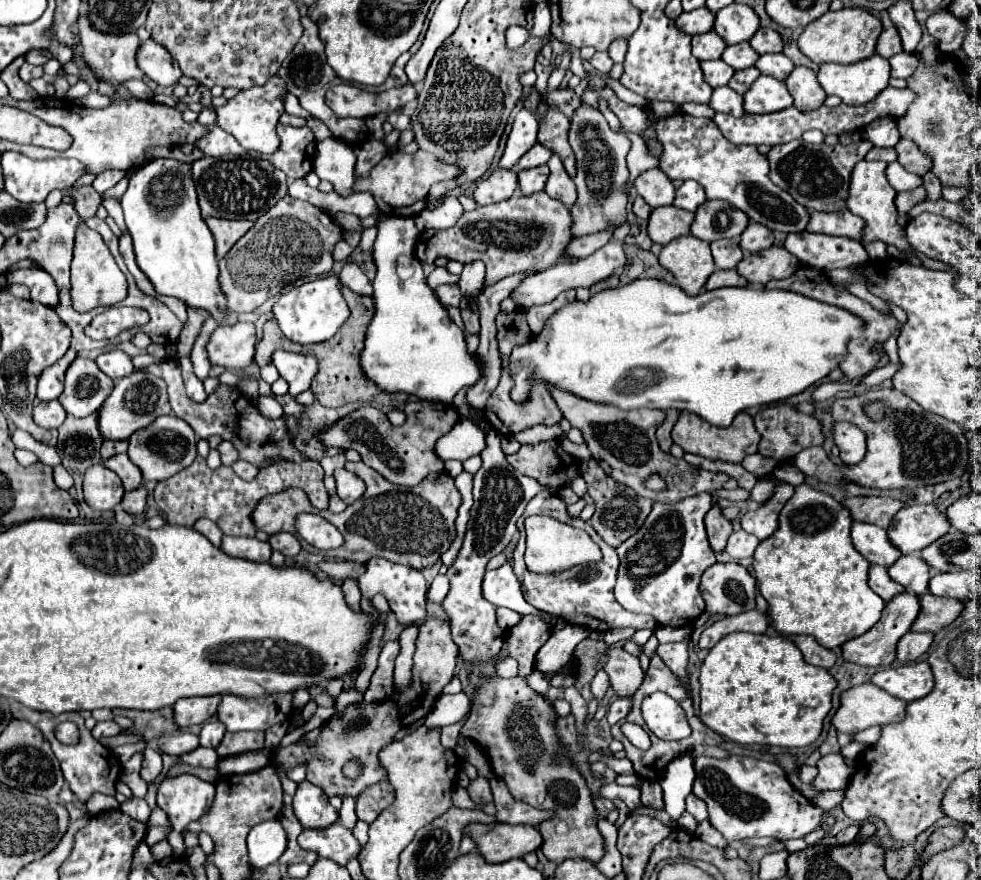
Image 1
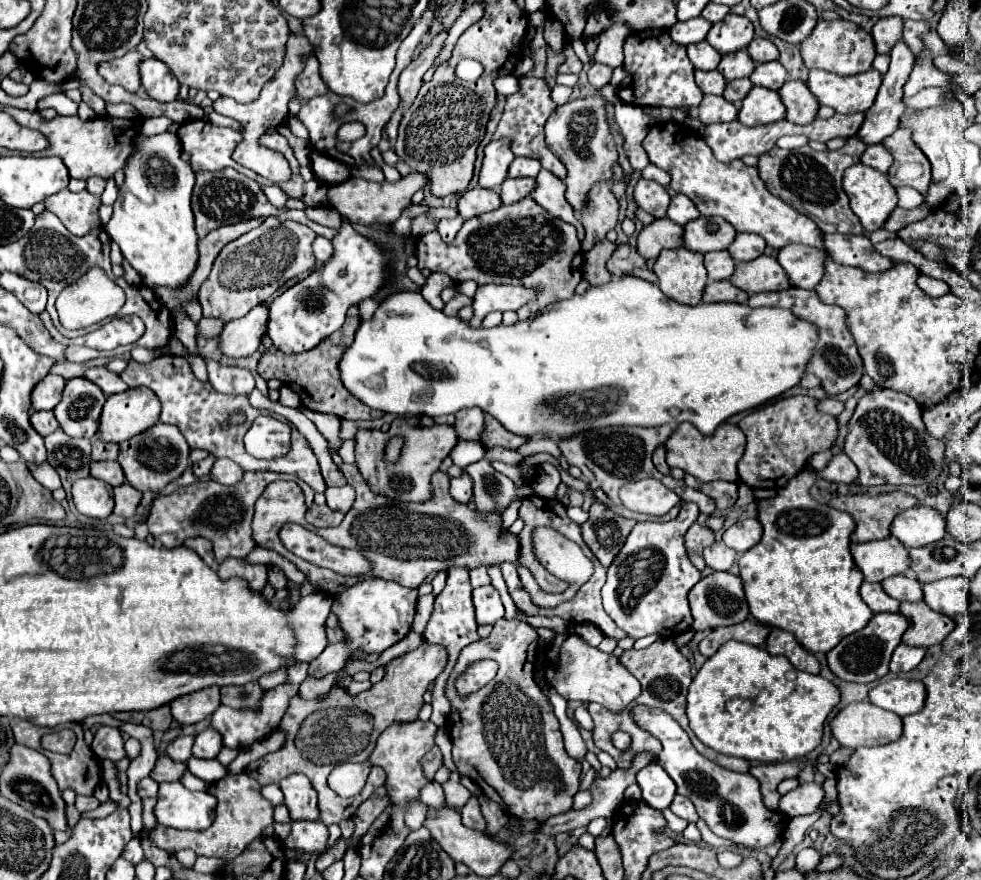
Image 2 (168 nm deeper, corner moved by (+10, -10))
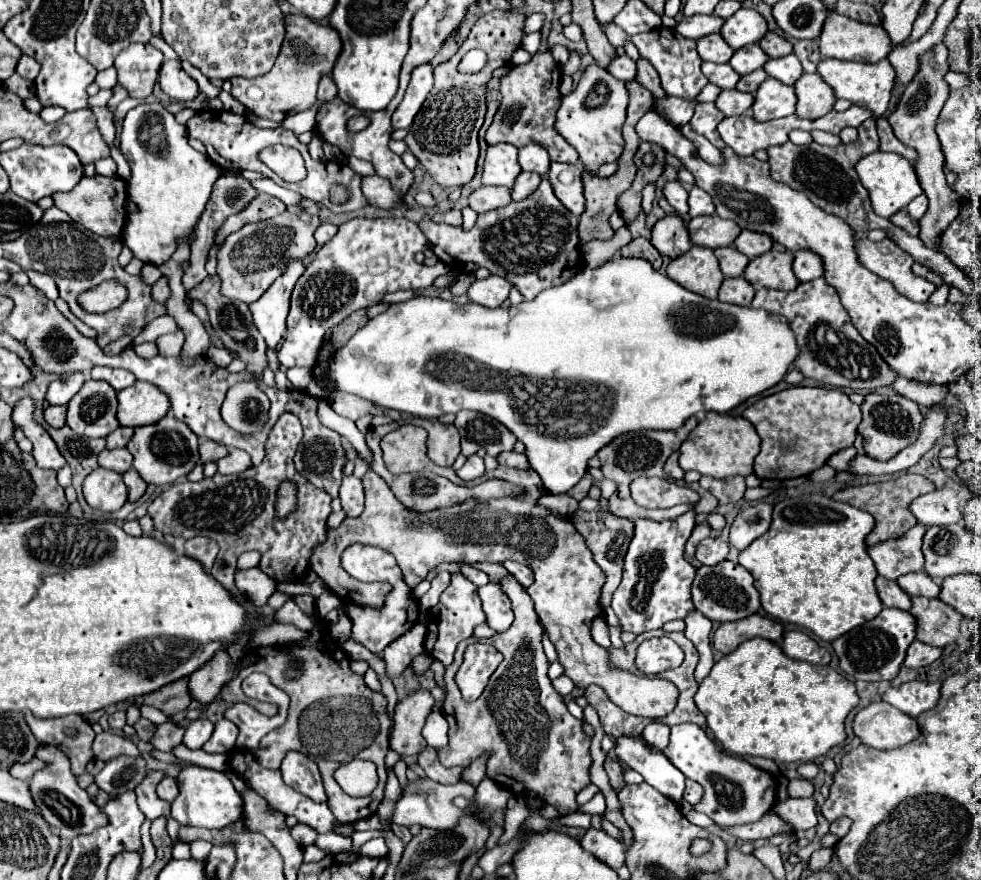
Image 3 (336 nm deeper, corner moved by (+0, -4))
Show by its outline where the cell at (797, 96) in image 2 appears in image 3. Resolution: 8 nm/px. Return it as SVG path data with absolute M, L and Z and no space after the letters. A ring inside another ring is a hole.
M804 74L794 84L796 88L796 116L800 118L820 118L832 110L836 98L828 84L822 84L818 74Z

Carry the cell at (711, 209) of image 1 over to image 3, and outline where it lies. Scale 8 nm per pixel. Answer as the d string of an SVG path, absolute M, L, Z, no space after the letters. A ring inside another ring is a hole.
M712 214L712 216L692 218L688 222L688 232L690 232L692 244L714 250L714 248L730 246L738 238L740 226L734 224L732 220L724 220L716 214Z

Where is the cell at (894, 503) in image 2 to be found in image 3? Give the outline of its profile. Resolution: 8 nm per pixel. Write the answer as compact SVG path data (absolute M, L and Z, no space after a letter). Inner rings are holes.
M904 474L904 476L896 478L896 480L888 480L888 482L880 482L880 484L850 486L850 488L844 488L844 490L836 492L832 498L840 500L840 502L848 502L852 506L858 506L860 510L866 510L866 512L870 512L874 516L876 526L874 526L874 530L866 538L866 544L872 546L872 544L878 544L878 542L884 542L884 540L890 540L890 538L898 538L904 532L908 532L916 524L916 520L912 518L912 512L908 508L910 502L916 496L928 494L932 490L934 490L934 484L930 480L926 480L924 476Z

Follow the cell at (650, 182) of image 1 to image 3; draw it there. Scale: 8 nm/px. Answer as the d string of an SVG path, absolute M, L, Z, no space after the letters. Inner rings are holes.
M670 180L664 184L664 198L668 200L668 204L682 216L688 212L688 192L682 188L682 184L678 180Z

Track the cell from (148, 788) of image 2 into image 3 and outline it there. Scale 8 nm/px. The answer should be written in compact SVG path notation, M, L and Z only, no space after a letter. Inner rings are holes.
M164 778L160 784L158 784L158 796L166 802L172 802L176 796L178 796L178 786L176 786L176 778Z

